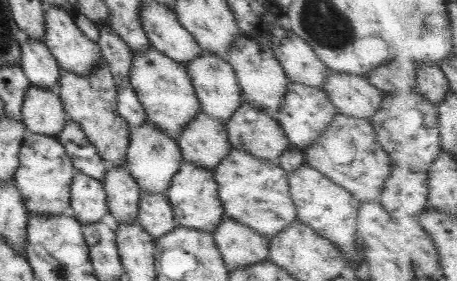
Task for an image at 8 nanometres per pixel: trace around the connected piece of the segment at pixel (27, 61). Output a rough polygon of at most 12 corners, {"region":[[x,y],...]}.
{"region":[[43,41],[21,45],[31,86],[56,91],[61,68]]}

